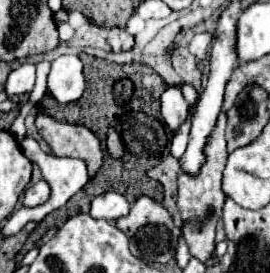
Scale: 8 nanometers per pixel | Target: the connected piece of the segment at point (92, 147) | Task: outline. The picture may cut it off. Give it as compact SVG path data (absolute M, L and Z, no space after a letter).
M39 109L37 129L41 137L51 145L53 155L83 159L87 163L91 177L99 171L103 163L103 151L101 151L101 143L97 135L89 127L79 125L79 123L57 121L55 117Z

